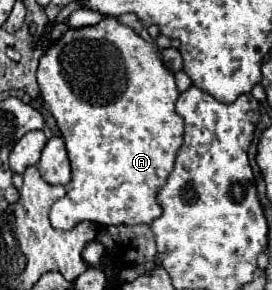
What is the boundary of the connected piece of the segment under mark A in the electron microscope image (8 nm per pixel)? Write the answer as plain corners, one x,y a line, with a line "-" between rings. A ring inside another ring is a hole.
102,19
98,25
94,27
82,27
82,29
70,29
66,31
66,35
62,35
62,39
58,39
58,43
54,43
54,47
48,47
46,53
40,59
38,65
38,85
40,85
40,95
46,103
46,107
50,109
50,113
54,115
58,129
62,133
62,139
66,143
68,149
68,157
70,157
70,165
72,165
72,181
66,185
66,197
56,201
52,205
50,211
50,223
54,229
60,231
70,231
74,229
78,223
82,221
92,221
100,227
110,227
110,225
150,225
154,219
158,219
162,215
162,207
158,203
158,191
164,187
168,175
174,169
174,161
176,161
176,153
182,147
182,139
184,139
184,123
180,119
180,115
176,115
174,105
180,93
176,93
176,83
174,83
174,73
170,73
162,59
158,57
156,49
144,41
140,35
136,35
130,27
118,23
118,19

